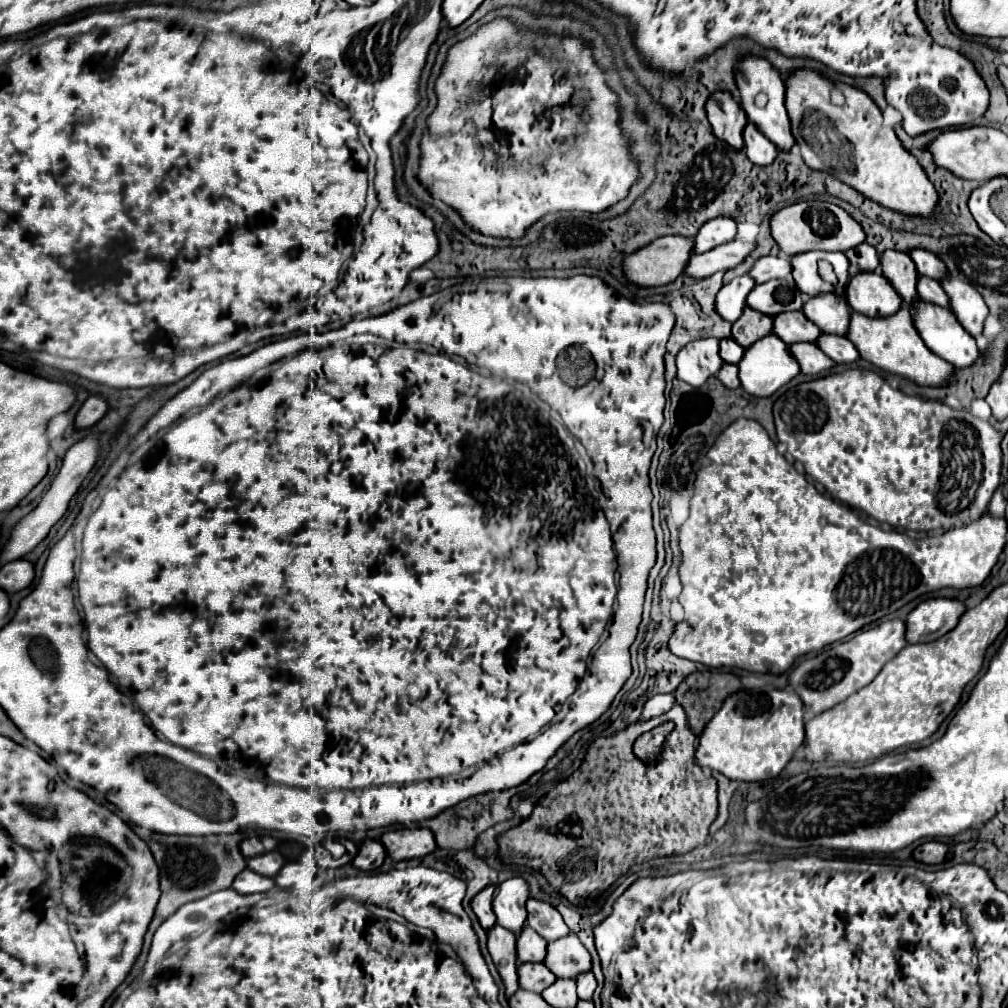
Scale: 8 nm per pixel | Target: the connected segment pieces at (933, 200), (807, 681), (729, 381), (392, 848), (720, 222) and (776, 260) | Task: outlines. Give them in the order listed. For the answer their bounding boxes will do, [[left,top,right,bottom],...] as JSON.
[[785,68,937,216],[789,618,905,714],[717,364,741,388],[381,828,437,862],[693,218,737,254],[749,256,791,284]]

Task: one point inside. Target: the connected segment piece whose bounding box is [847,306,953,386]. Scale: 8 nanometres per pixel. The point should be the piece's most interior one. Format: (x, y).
(892, 344)

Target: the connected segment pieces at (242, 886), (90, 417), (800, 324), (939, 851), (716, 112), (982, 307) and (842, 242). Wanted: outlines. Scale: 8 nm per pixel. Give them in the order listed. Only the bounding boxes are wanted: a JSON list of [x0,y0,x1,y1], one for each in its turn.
[[233,868,275,894],[75,394,109,428],[773,312,821,344],[913,842,947,864],[705,92,747,150],[941,274,989,338],[771,200,865,256]]

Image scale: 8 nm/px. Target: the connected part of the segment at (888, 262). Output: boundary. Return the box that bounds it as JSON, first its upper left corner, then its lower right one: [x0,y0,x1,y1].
[881,250,917,304]

